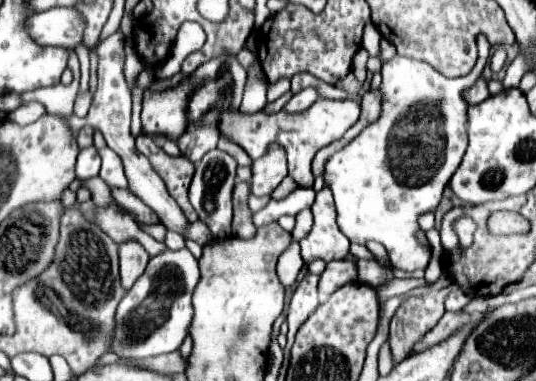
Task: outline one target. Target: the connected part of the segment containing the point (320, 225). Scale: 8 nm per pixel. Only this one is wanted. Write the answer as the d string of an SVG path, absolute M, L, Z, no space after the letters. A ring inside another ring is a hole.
M323 187L313 203L315 223L305 239L301 239L301 257L305 263L321 259L325 263L333 259L345 259L349 253L349 239L339 231L335 223L335 205L331 191Z

